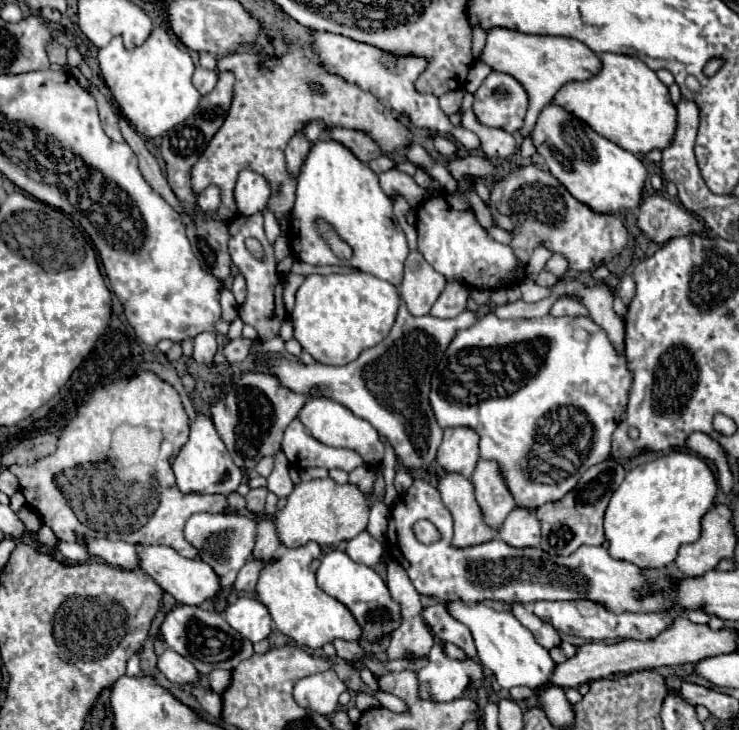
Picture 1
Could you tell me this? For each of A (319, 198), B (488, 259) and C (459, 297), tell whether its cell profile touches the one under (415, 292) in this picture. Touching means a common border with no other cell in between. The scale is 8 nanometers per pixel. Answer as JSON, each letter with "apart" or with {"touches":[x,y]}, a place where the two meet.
{"A":{"touches":[406,240]},"B":{"touches":[425,258]},"C":{"touches":[437,298]}}

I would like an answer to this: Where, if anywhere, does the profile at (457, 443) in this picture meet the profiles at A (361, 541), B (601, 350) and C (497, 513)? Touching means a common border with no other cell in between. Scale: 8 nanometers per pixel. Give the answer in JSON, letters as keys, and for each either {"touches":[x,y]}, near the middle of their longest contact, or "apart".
{"A":"apart","B":{"touches":[471,429]},"C":{"touches":[475,466]}}

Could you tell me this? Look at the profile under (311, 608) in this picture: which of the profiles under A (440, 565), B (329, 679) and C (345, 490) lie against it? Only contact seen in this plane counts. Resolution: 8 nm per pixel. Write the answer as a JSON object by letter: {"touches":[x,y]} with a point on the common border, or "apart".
{"A":"apart","B":"apart","C":{"touches":[293,547]}}

